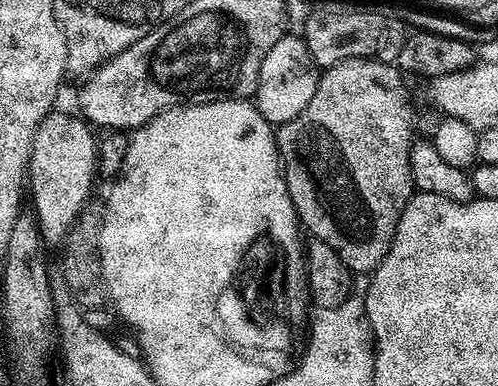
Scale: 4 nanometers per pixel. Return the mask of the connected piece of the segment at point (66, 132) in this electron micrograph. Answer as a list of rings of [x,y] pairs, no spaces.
[[[51,111],[38,125],[38,130],[30,152],[30,167],[28,170],[28,197],[34,200],[32,213],[36,218],[43,242],[61,242],[72,223],[78,217],[78,212],[91,200],[90,184],[96,181],[96,137],[91,126],[81,116],[73,117],[70,113]]]

